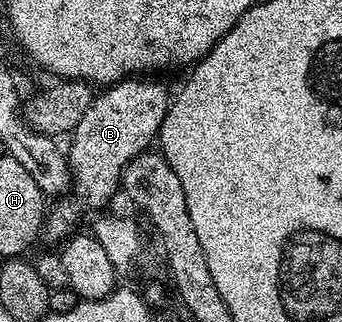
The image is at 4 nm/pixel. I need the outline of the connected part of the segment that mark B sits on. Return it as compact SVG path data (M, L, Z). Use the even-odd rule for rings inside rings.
M126 78L107 86L84 111L83 118L70 135L70 147L68 145L66 149L72 193L75 193L79 202L59 200L59 205L47 212L44 218L44 237L48 240L65 242L79 228L78 216L82 213L82 205L98 209L94 211L105 210L116 191L119 192L126 165L155 142L172 97L168 95L167 87L154 79Z

